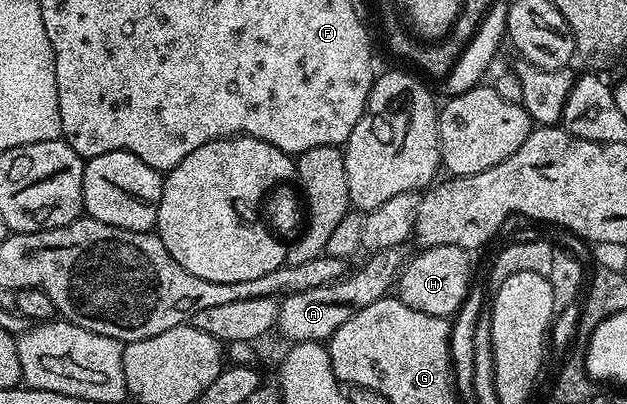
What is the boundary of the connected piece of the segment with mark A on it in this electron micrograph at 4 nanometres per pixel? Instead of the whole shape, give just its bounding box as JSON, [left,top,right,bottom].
[276,249,407,342]

